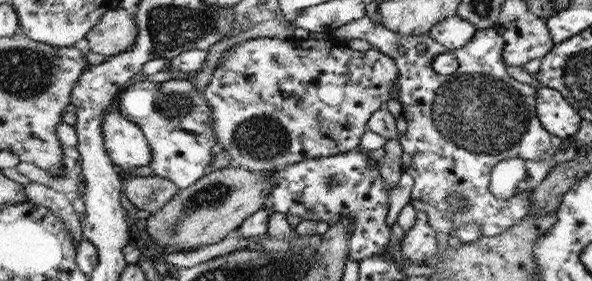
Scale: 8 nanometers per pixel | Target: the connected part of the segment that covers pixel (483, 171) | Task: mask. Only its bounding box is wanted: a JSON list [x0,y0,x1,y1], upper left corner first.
[330,16,563,238]

